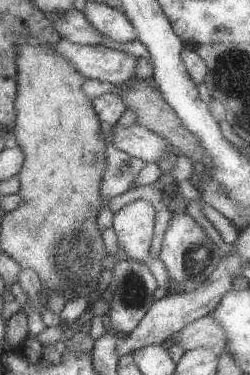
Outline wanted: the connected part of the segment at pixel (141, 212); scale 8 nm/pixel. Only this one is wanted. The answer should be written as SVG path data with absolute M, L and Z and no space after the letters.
M136 200L120 209L113 220L118 245L133 260L145 261L151 253L158 209L150 201Z

